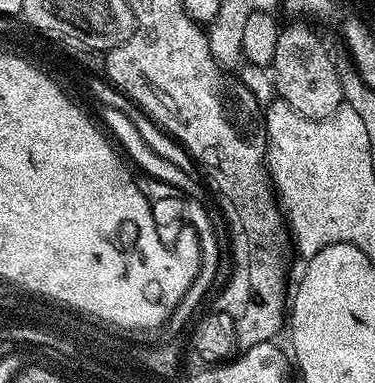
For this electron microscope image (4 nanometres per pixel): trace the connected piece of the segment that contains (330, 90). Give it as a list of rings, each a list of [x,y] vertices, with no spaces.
[[[292,21],[289,27],[281,30],[278,49],[274,49],[270,70],[276,84],[276,95],[307,119],[328,119],[338,108],[345,106],[342,86],[323,48],[321,36],[300,22],[304,21]]]

